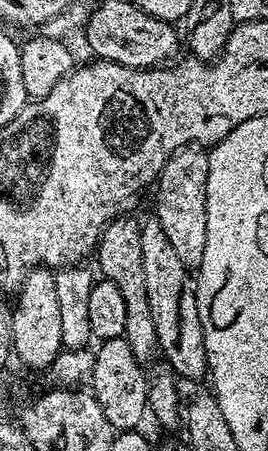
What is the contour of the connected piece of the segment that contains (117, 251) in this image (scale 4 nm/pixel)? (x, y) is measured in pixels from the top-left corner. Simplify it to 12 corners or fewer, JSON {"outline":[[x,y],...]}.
{"outline":[[114,218],[97,241],[100,277],[127,306],[138,362],[158,353],[143,277],[141,226]]}

